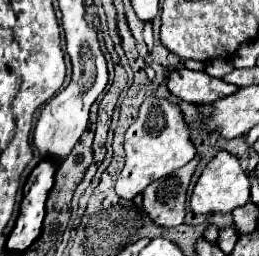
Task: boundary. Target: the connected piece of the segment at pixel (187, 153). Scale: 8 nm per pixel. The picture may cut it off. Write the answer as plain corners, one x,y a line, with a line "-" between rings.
149,96
141,104
137,120
125,132
125,168
117,178
115,190
121,198
133,200
149,186
149,182
173,174
177,168
185,166
195,154
197,150
191,140
191,126
185,122
179,106
169,100

